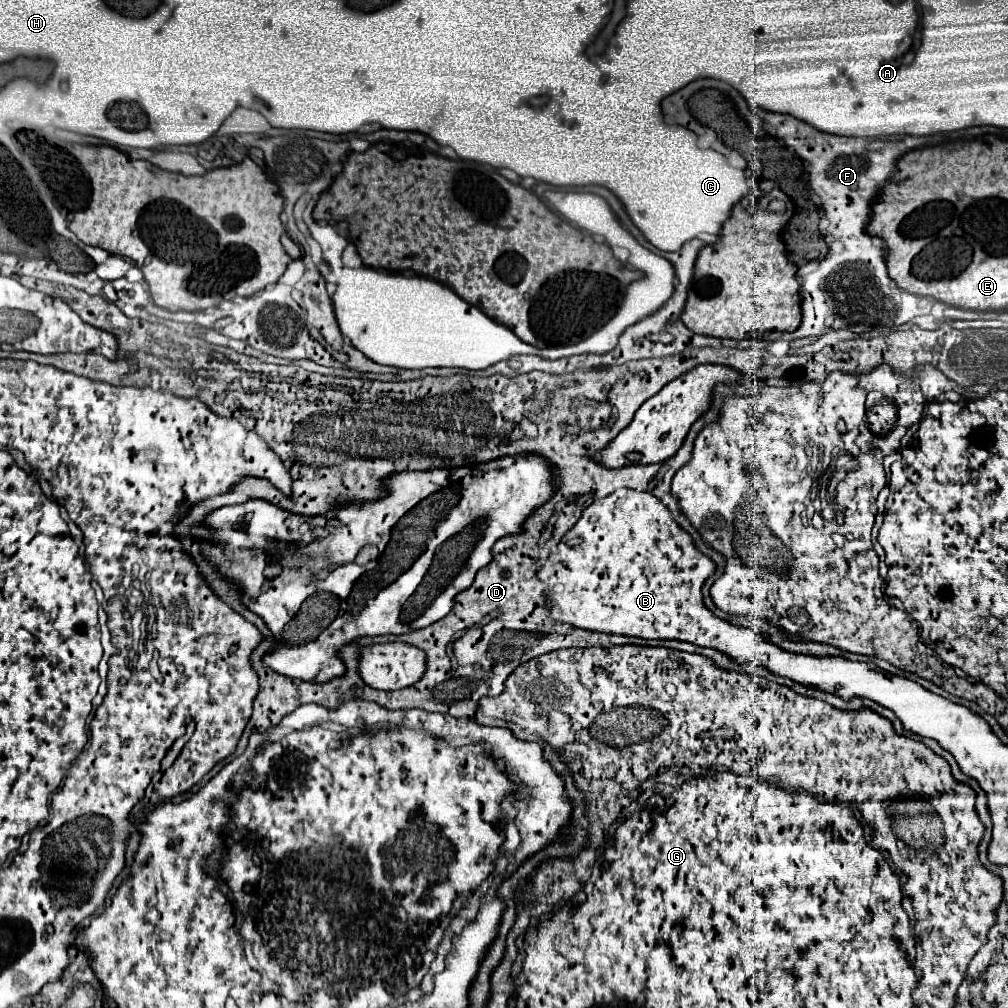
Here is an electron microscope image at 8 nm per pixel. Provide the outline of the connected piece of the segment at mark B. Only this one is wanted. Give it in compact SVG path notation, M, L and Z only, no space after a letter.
M616 489L582 513L580 521L562 537L558 553L552 553L538 571L538 579L548 585L548 597L552 599L550 611L556 621L610 635L676 639L712 647L726 655L730 651L734 653L734 625L718 619L702 603L700 589L712 573L714 563L694 547L692 537L680 529L660 499L644 491Z

